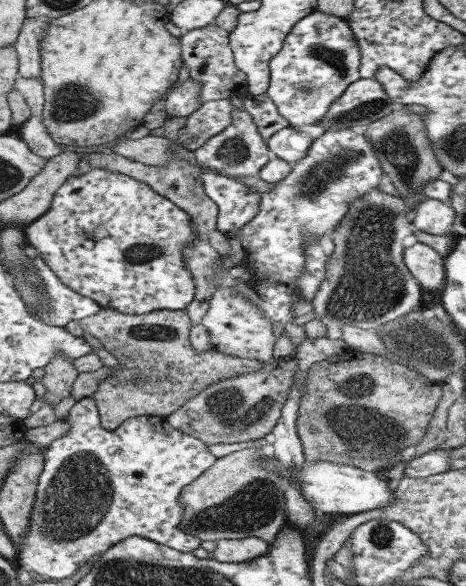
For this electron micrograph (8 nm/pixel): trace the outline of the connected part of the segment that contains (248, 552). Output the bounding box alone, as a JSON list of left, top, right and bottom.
[211,537,270,563]

